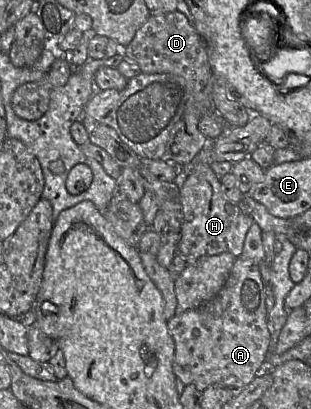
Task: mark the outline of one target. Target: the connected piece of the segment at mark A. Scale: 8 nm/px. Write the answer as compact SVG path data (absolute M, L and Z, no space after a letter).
M236 258L220 292L209 302L175 315L167 321L167 327L175 342L173 371L183 384L192 384L201 393L212 385L228 387L236 392L246 387L265 370L271 340L265 284L258 265L251 259Z

